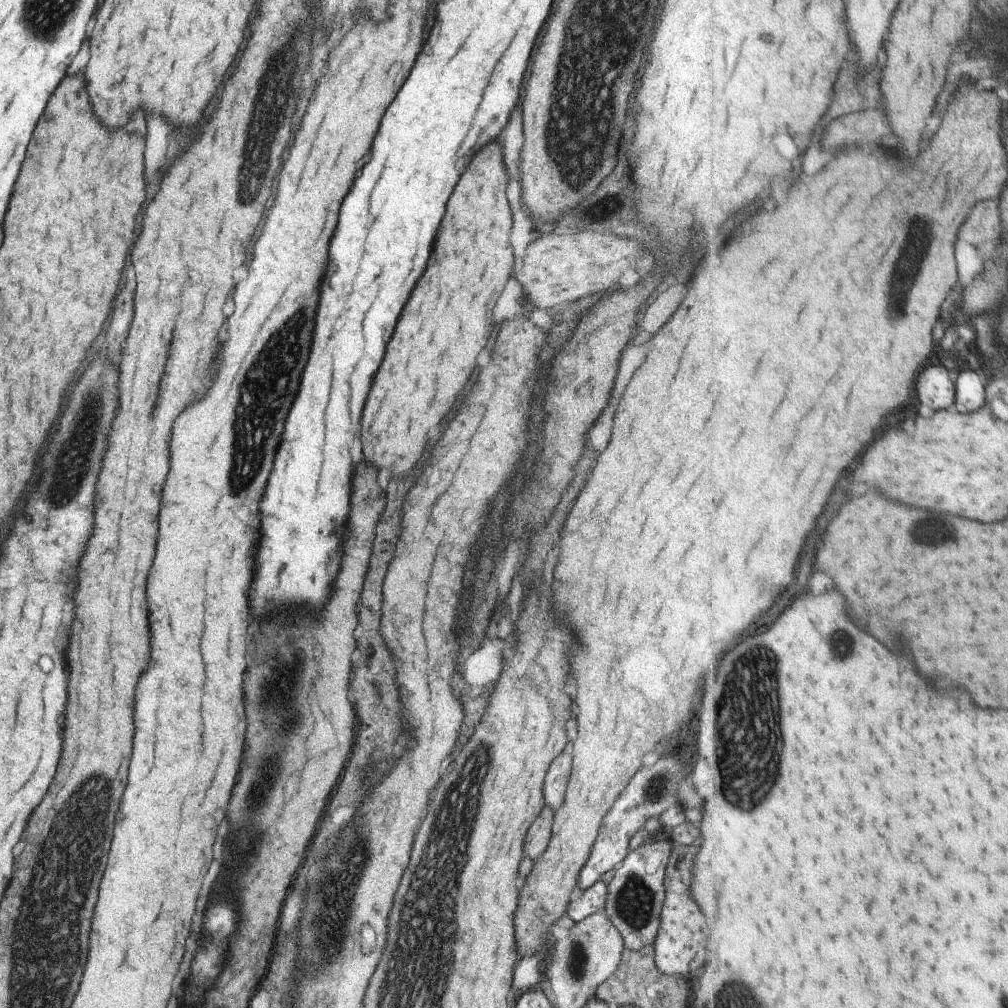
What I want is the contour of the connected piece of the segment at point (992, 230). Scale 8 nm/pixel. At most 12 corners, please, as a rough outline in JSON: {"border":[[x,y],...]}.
{"border":[[997,200],[975,206],[961,240],[979,246],[1001,236]]}

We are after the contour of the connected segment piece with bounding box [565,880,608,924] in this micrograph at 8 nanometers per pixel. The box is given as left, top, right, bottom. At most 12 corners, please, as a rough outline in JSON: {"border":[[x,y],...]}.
{"border":[[602,881],[575,892],[565,916],[576,924],[602,910],[608,888]]}

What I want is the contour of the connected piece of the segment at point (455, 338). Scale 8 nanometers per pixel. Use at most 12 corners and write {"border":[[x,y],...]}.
{"border":[[493,142],[449,196],[371,382],[363,458],[405,478],[513,266]]}

